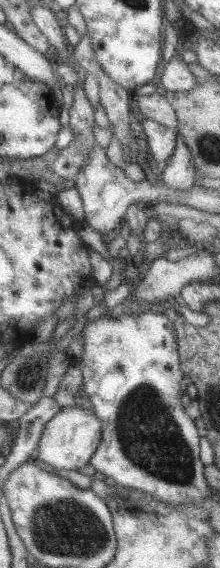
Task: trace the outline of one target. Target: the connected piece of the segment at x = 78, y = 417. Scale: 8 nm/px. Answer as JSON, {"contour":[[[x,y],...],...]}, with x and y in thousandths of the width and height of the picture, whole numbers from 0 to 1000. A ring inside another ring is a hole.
{"contour":[[[355,713],[295,717],[214,745],[186,762],[168,805],[259,827],[359,829],[418,815],[423,801],[459,783],[468,759],[459,736],[427,722],[405,724]]]}

